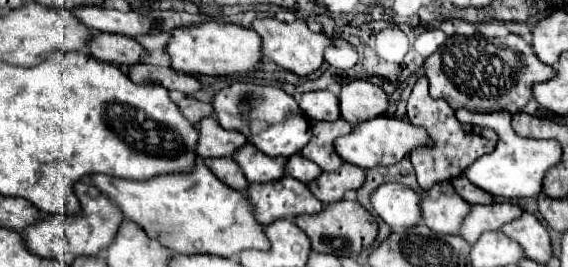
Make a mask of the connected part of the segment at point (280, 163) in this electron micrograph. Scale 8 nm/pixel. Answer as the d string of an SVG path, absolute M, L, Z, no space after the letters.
M244 144L232 154L234 162L242 168L248 182L270 182L274 178L284 176L284 158L270 158L268 154L262 154L256 146Z

